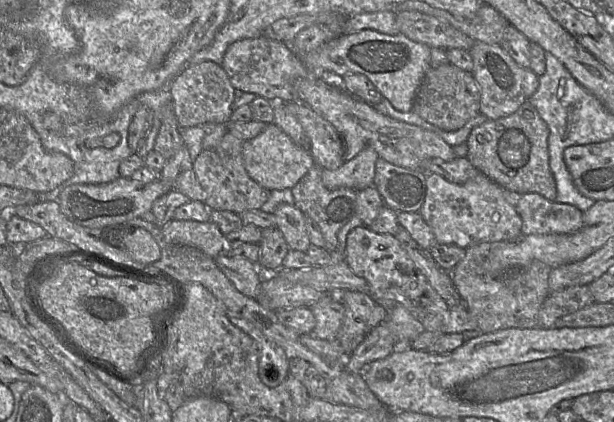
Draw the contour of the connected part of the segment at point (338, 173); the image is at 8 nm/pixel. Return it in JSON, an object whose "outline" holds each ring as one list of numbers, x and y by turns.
{"outline":[[364,148,353,159,344,162,336,170,322,169,322,183,330,190,338,188,361,190,372,186,378,158,374,149]]}

